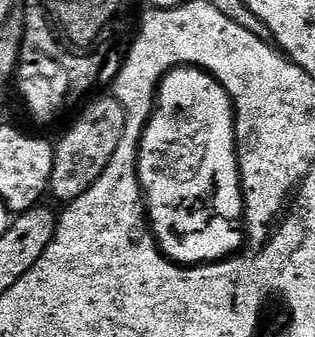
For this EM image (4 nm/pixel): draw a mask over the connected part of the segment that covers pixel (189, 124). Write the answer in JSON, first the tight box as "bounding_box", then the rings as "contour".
{"bounding_box":[137,73,246,264],"contour":[[[174,73],[170,81],[164,81],[160,87],[157,107],[155,113],[145,122],[143,131],[139,138],[137,160],[140,163],[140,170],[143,181],[146,181],[146,188],[150,189],[150,201],[154,205],[154,222],[158,225],[158,235],[162,237],[163,245],[174,253],[174,257],[190,257],[190,261],[203,260],[206,264],[213,264],[215,261],[225,260],[227,257],[239,252],[246,241],[246,235],[240,223],[244,221],[245,201],[242,195],[241,173],[238,169],[237,137],[234,131],[234,105],[230,93],[225,88],[218,89],[212,81],[206,81],[199,73]]]}

